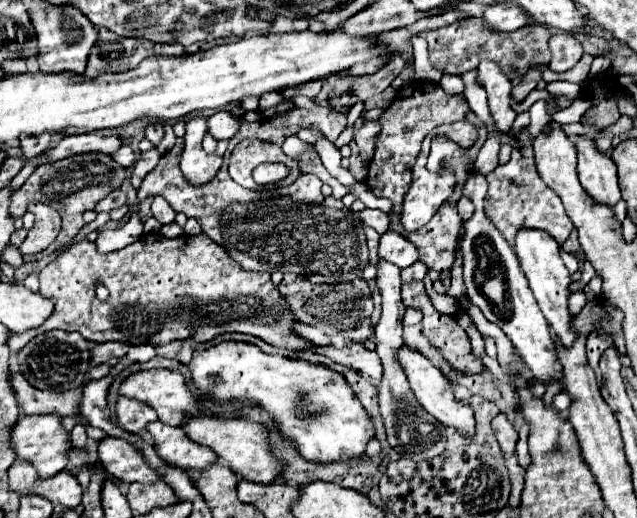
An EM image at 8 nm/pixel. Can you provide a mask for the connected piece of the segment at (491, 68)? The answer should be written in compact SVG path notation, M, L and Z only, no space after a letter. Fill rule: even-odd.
M481 60L476 82L482 84L488 92L488 106L494 116L496 130L510 132L512 122L516 118L516 112L510 108L510 90L512 90L510 80L502 74L498 64L490 60Z

